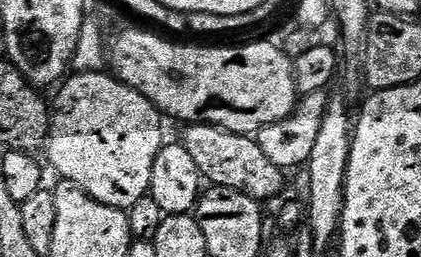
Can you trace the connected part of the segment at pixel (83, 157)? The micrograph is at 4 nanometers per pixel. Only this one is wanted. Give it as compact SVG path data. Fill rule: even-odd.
M105 70L71 74L57 91L58 100L52 103L50 134L44 144L44 152L50 158L55 173L62 175L58 177L67 183L75 183L85 195L109 207L129 209L136 201L149 196L152 165L164 145L164 119L158 108L148 101L148 97Z

